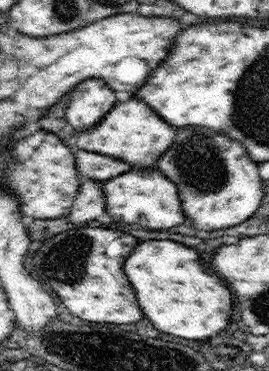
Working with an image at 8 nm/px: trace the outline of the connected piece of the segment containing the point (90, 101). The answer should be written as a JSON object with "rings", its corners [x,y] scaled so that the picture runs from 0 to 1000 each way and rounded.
{"rings":[[[312,216],[260,251],[245,323],[283,356],[335,350],[435,278],[420,243],[379,216]]]}

